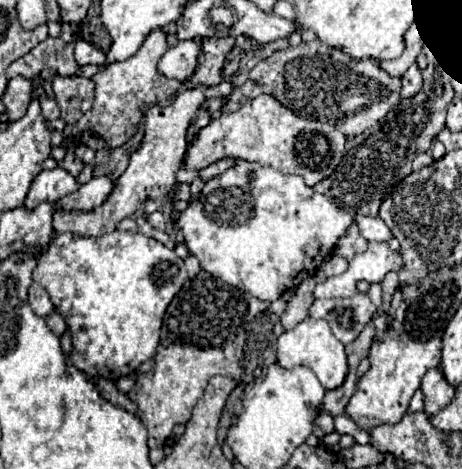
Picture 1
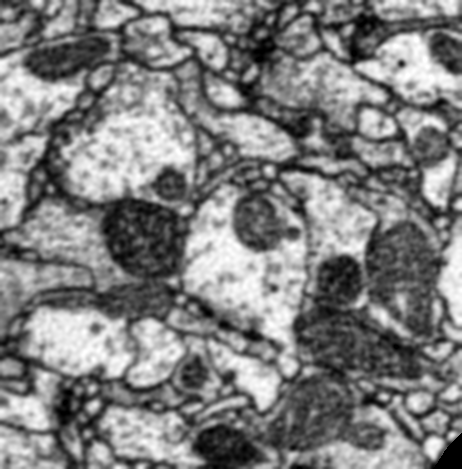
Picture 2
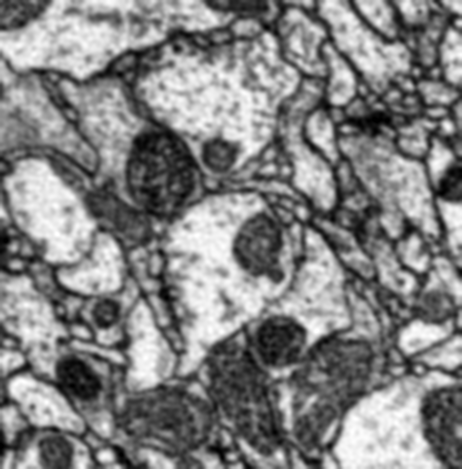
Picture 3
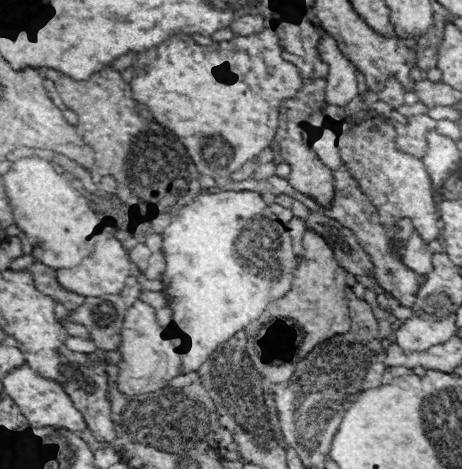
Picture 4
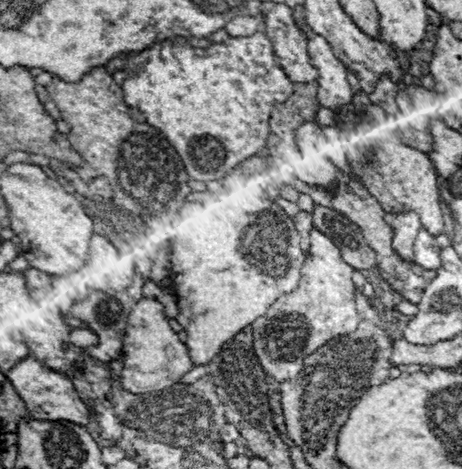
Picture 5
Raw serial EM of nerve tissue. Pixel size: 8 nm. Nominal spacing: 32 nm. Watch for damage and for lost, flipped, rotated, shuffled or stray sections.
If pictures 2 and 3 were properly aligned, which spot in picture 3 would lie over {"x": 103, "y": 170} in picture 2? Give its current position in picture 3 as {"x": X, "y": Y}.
{"x": 181, "y": 100}

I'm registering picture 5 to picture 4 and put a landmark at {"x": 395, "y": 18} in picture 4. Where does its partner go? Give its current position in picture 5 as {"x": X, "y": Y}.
{"x": 388, "y": 22}

